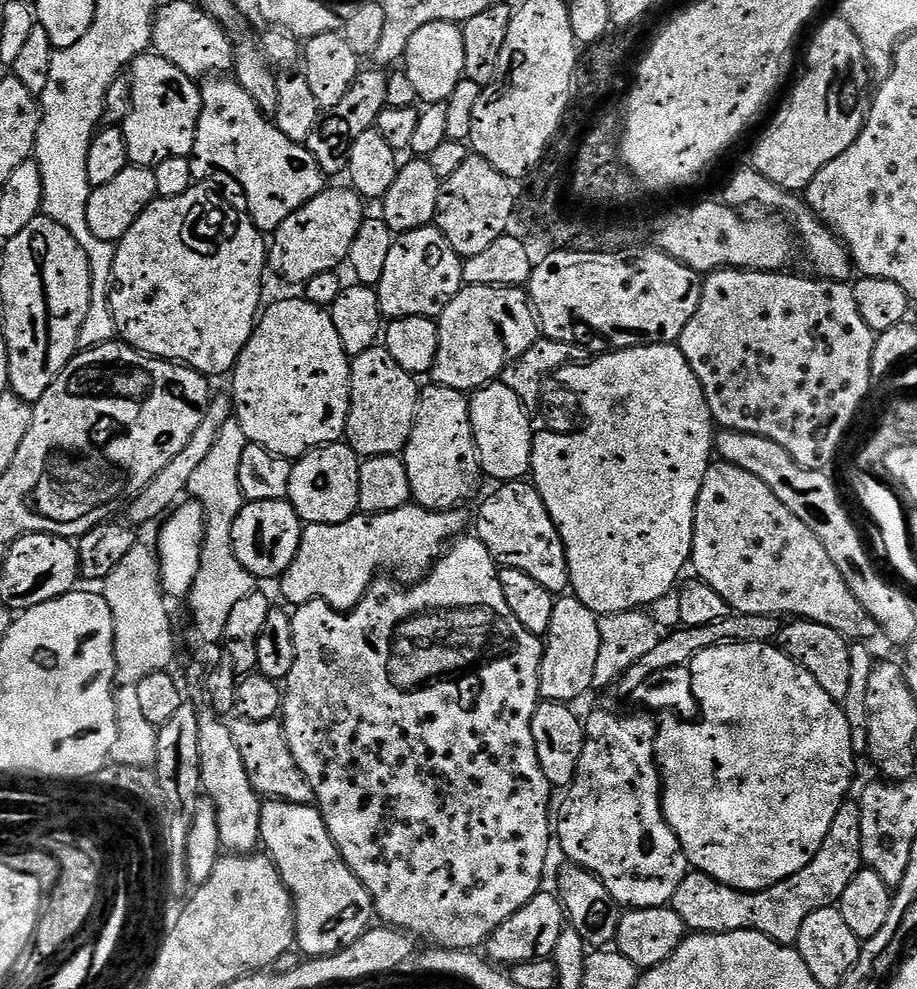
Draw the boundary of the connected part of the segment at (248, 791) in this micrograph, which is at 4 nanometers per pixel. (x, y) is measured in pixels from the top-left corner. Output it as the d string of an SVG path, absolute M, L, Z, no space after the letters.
M211 707L199 709L200 733L198 746L201 752L201 782L203 791L210 795L210 802L216 808L218 834L221 849L232 854L252 854L261 847L260 827L262 826L262 797L254 790L250 774L242 762L242 754L234 744L231 727L217 716Z

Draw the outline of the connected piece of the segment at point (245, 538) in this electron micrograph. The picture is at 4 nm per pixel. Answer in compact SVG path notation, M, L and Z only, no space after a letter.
M287 500L249 501L234 522L232 545L235 556L250 575L261 581L275 581L293 564L300 549L303 529L303 521Z

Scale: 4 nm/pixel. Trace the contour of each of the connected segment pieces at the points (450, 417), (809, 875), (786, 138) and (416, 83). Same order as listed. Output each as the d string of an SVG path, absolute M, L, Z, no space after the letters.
M429 383L420 389L414 430L403 450L402 459L406 466L406 474L410 478L412 500L419 507L428 508L431 512L450 512L459 509L460 503L470 499L475 494L480 480L482 481L480 455L474 438L474 426L470 422L468 402L469 397L465 393L450 390L450 386Z
M849 798L834 814L834 823L830 826L830 834L826 834L826 842L790 878L778 882L761 892L743 892L737 888L726 886L704 872L690 870L686 878L674 890L671 908L682 918L685 929L698 932L737 932L750 930L761 932L779 944L795 945L798 930L802 930L802 922L814 914L814 910L831 908L839 905L842 894L846 894L846 886L854 882L854 874L864 867L862 858L862 814L859 803Z
M843 15L830 17L813 34L808 48L808 69L761 134L752 152L751 167L787 192L803 193L826 162L834 162L838 154L854 146L868 119L873 95L874 76L858 34L854 34Z
M450 20L430 22L430 26L422 26L422 30L416 31L406 46L402 61L402 71L410 78L417 101L425 105L448 101L450 94L454 94L454 86L465 79L465 66L466 46L462 44L462 27Z

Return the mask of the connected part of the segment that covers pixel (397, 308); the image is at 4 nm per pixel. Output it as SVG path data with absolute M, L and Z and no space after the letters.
M429 226L401 232L393 239L390 255L386 258L386 270L382 270L382 278L375 290L381 317L394 321L411 316L438 318L463 287L464 260L436 227Z

